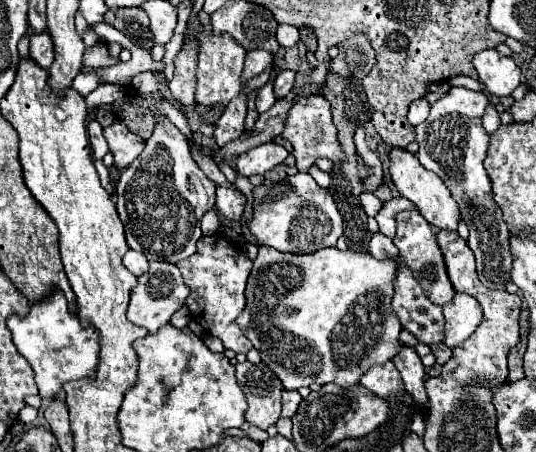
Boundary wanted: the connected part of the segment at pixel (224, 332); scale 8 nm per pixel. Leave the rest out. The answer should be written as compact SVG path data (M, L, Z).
M202 236L198 240L198 250L190 258L178 262L178 268L182 272L182 278L186 286L190 288L190 294L186 298L186 306L196 322L204 326L204 330L216 338L222 340L224 348L234 352L248 352L252 344L244 336L244 332L238 328L236 318L246 308L246 280L252 270L252 262L244 254L244 250L238 250L222 236Z

